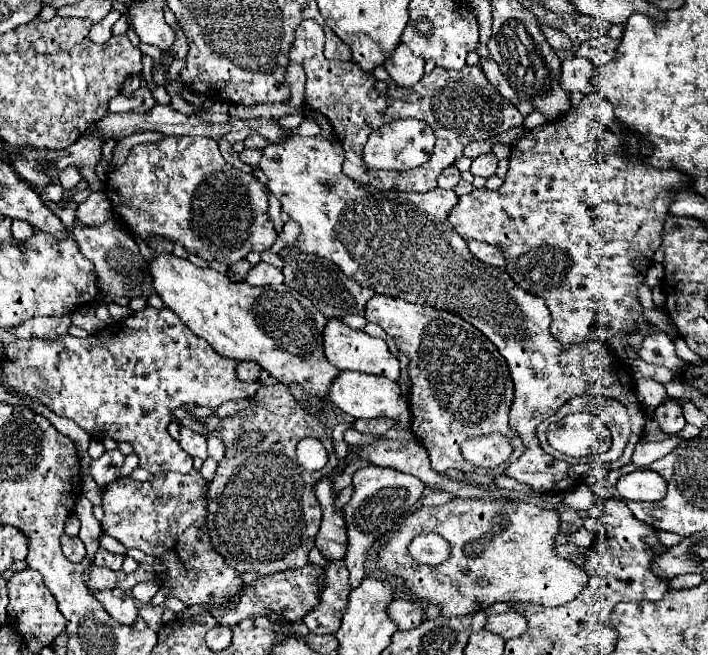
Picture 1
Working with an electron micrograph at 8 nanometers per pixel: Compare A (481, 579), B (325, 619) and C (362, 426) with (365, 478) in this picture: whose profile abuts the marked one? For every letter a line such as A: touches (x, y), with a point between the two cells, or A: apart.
A: touches (403, 518)
B: touches (347, 573)
C: apart

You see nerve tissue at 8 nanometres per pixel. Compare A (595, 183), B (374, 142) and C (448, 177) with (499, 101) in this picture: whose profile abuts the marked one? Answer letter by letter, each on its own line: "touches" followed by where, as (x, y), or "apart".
A: touches (536, 125)
B: touches (407, 168)
C: touches (441, 172)

